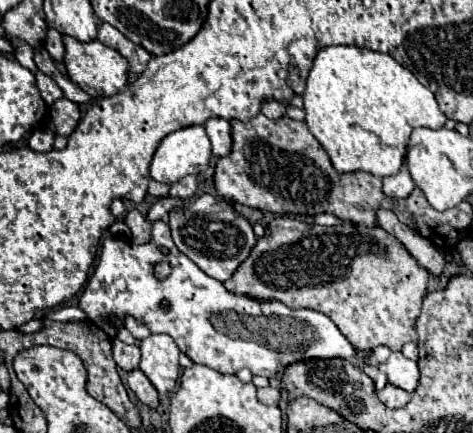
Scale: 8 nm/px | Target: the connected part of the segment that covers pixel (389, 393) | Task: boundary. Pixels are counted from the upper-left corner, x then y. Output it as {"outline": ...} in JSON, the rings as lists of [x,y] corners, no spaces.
{"outline":[[[386,384],[380,392],[378,392],[378,398],[380,398],[380,402],[386,406],[386,408],[402,408],[402,406],[406,406],[408,402],[410,402],[410,394],[408,392],[404,392],[402,388],[396,388],[396,386],[390,386],[390,384]]]}

